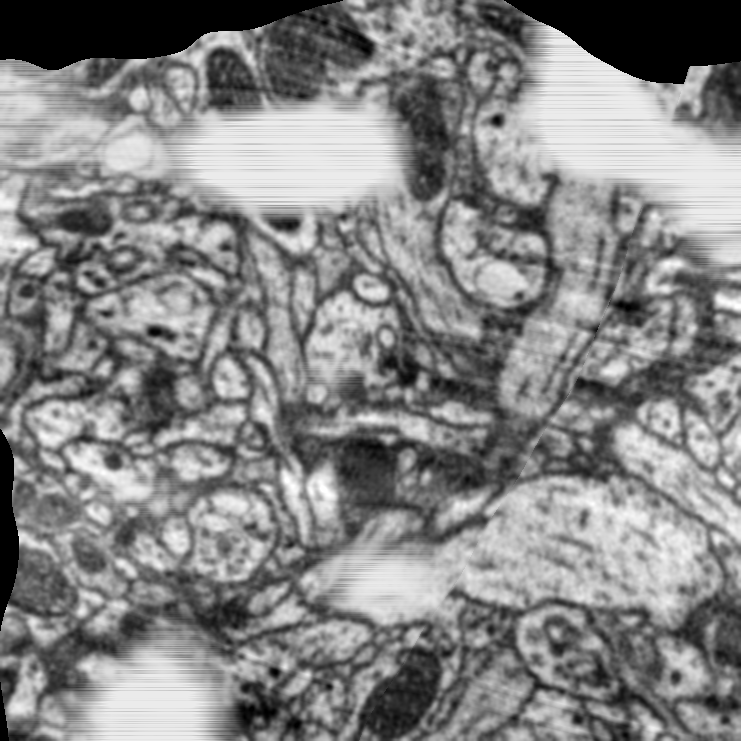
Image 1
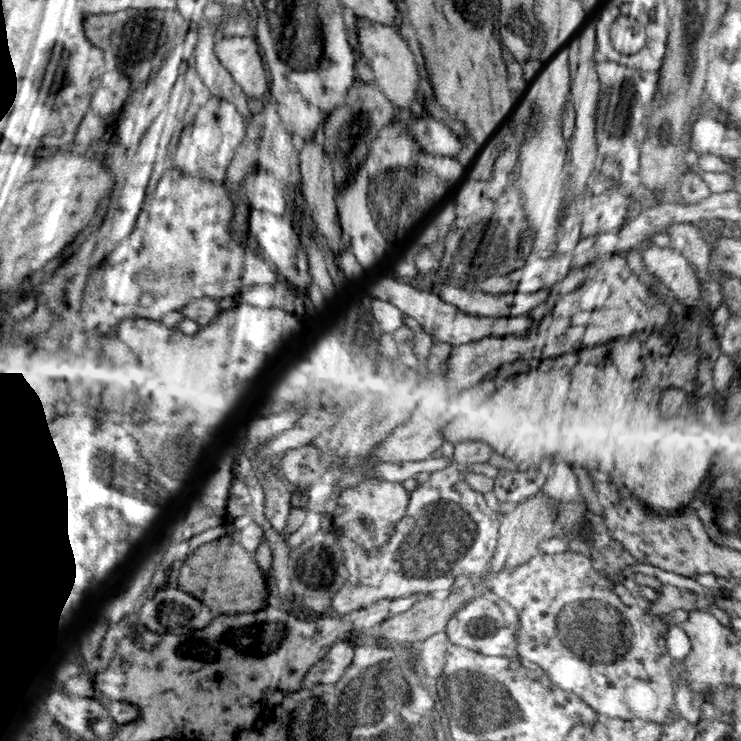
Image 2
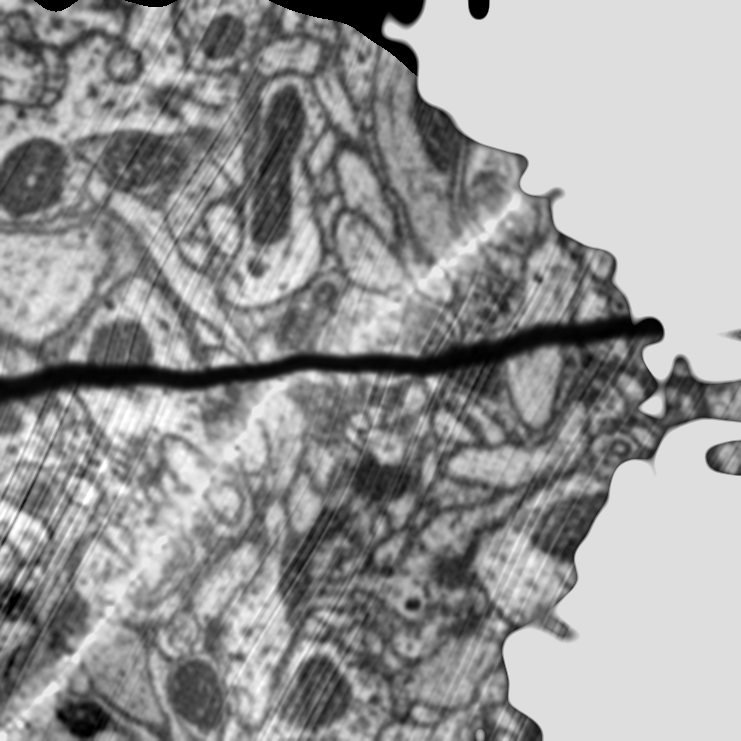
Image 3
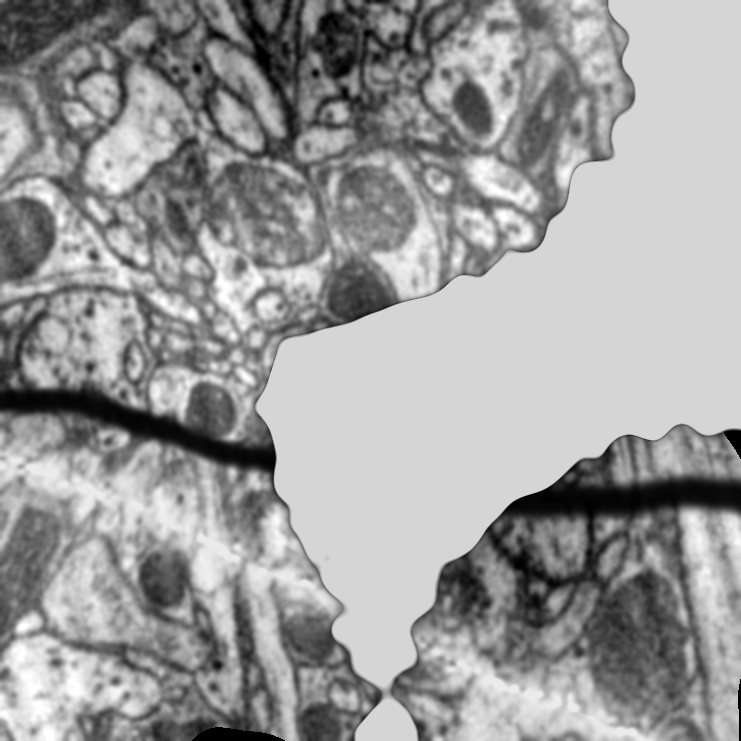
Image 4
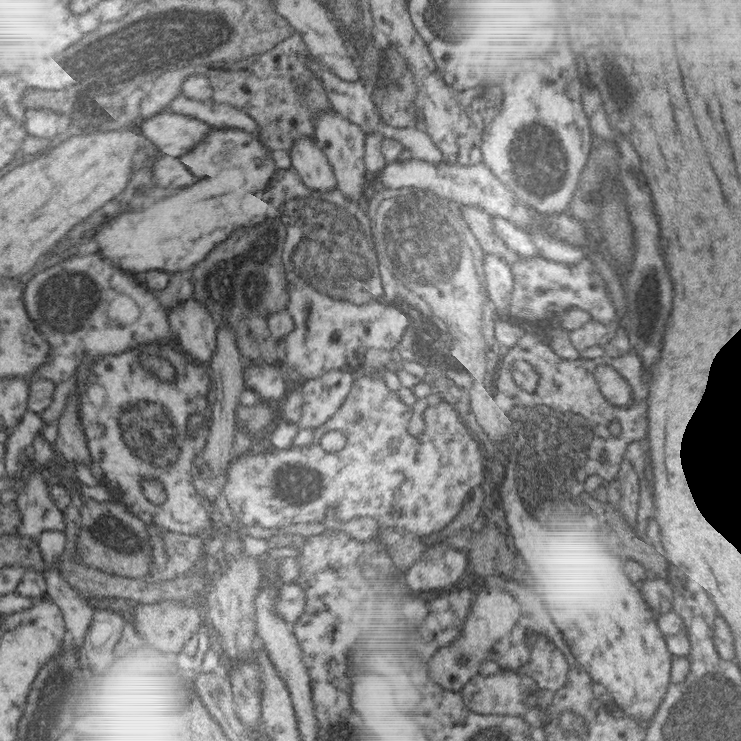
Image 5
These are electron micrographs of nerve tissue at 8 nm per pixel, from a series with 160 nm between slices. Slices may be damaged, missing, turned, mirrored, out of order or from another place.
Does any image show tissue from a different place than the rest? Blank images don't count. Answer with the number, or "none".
none

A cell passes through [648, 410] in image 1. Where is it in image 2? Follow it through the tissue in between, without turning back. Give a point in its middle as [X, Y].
[678, 274]

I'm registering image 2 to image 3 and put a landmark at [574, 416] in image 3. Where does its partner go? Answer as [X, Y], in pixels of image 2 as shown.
[598, 244]

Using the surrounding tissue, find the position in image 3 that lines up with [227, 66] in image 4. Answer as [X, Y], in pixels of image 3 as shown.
[375, 216]

